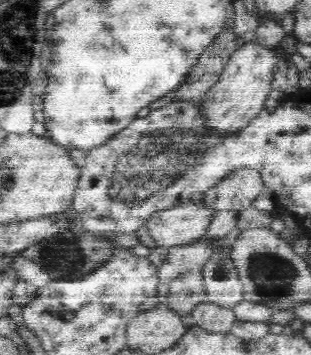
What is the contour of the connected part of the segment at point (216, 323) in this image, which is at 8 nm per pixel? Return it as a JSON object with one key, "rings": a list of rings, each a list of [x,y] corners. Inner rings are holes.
{"rings":[[[208,300],[200,302],[191,314],[194,324],[212,333],[229,333],[237,322],[233,308],[222,307]]]}

